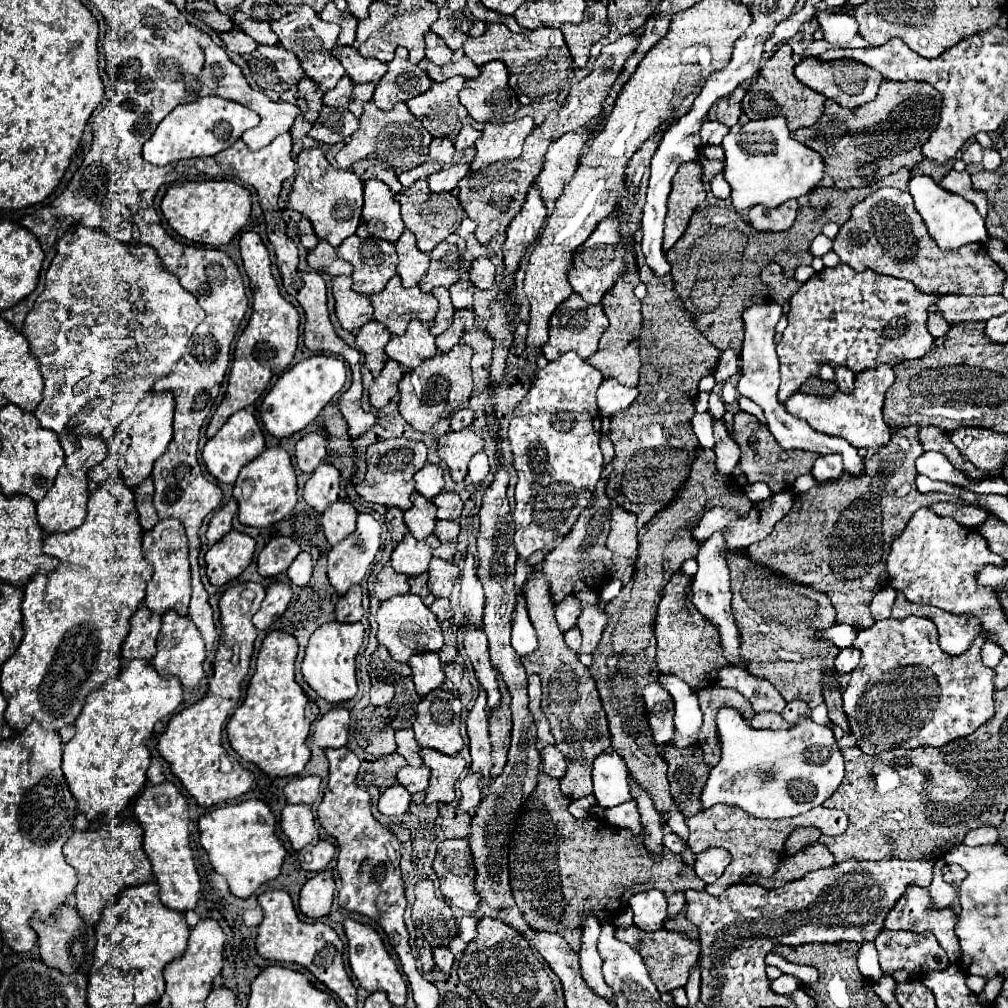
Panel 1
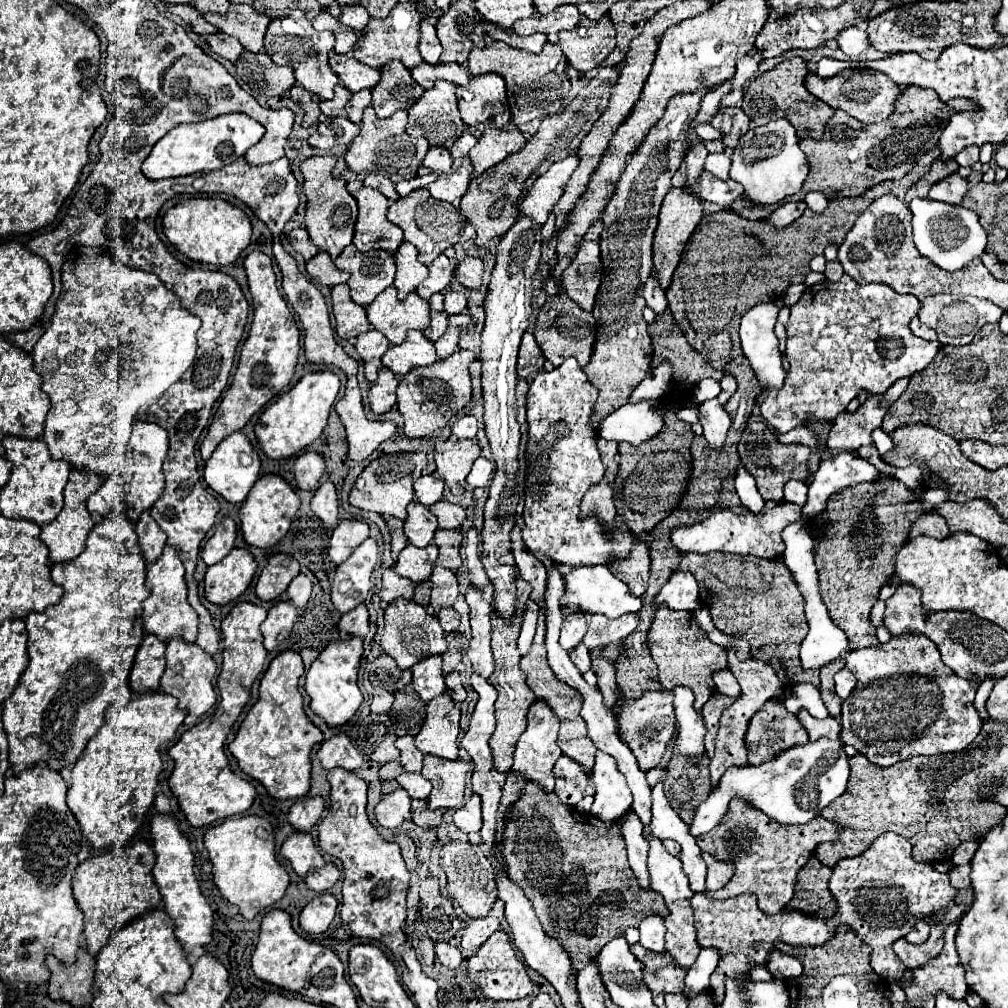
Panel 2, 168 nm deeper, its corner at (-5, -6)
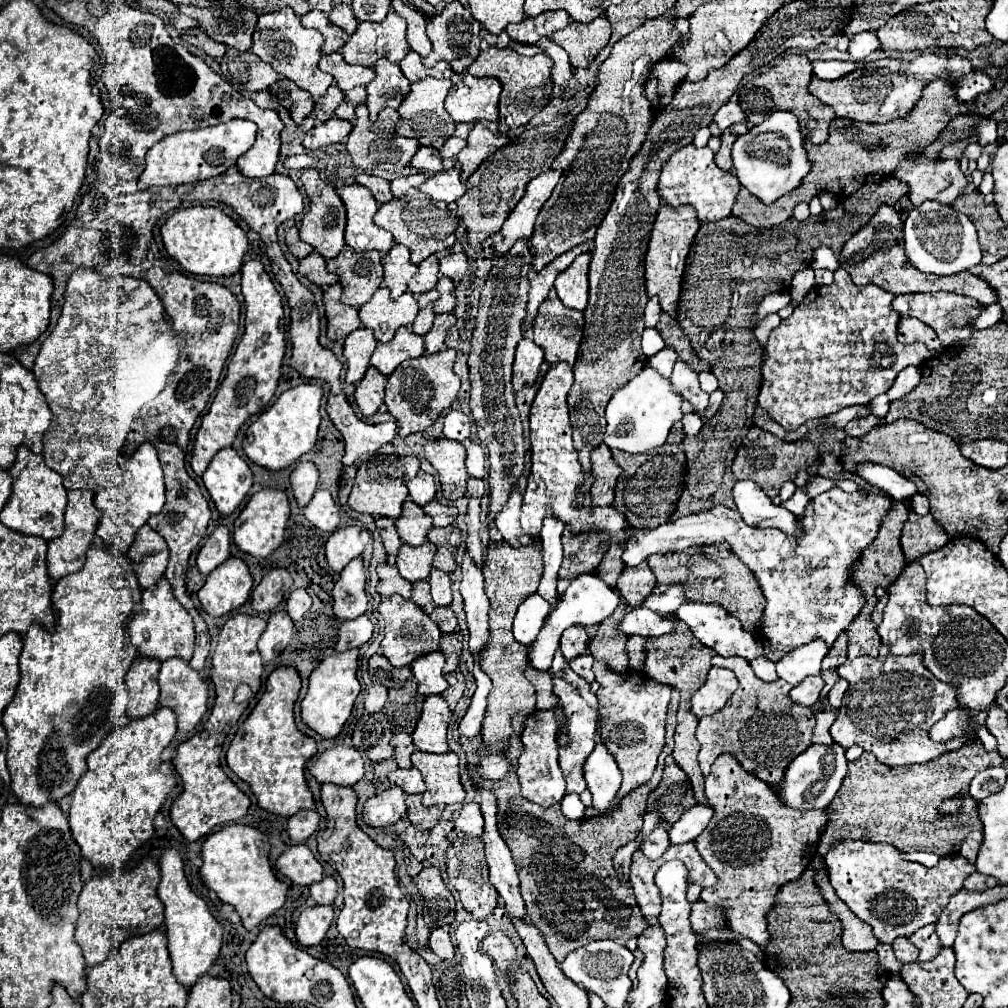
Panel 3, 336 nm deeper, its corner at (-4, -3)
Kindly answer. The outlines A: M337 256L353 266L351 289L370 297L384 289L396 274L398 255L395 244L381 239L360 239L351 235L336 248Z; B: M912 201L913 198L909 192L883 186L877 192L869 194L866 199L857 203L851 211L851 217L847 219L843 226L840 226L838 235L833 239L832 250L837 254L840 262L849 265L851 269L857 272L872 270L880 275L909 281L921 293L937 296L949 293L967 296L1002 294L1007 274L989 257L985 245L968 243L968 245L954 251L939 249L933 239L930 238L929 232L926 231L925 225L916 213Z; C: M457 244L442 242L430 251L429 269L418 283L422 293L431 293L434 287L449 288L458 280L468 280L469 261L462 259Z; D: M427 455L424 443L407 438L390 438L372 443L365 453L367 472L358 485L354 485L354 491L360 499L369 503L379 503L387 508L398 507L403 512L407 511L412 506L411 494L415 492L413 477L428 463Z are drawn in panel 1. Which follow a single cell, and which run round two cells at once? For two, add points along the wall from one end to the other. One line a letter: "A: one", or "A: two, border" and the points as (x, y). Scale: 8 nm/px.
A: one
B: one
C: one
D: one

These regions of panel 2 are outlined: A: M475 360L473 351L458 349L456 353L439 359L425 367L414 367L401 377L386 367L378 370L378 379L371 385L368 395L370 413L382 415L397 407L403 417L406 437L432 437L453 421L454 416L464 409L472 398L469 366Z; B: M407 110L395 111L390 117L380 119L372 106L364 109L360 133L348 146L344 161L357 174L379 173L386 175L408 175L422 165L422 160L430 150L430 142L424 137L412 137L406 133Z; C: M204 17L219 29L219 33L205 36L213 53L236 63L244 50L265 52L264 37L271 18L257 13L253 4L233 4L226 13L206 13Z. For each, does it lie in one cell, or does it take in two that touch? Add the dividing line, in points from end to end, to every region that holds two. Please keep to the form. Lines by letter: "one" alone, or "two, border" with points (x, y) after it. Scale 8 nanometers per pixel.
A: two, border (400, 377), (395, 391), (396, 406)
B: one
C: two, border (219, 32), (230, 34), (245, 49)

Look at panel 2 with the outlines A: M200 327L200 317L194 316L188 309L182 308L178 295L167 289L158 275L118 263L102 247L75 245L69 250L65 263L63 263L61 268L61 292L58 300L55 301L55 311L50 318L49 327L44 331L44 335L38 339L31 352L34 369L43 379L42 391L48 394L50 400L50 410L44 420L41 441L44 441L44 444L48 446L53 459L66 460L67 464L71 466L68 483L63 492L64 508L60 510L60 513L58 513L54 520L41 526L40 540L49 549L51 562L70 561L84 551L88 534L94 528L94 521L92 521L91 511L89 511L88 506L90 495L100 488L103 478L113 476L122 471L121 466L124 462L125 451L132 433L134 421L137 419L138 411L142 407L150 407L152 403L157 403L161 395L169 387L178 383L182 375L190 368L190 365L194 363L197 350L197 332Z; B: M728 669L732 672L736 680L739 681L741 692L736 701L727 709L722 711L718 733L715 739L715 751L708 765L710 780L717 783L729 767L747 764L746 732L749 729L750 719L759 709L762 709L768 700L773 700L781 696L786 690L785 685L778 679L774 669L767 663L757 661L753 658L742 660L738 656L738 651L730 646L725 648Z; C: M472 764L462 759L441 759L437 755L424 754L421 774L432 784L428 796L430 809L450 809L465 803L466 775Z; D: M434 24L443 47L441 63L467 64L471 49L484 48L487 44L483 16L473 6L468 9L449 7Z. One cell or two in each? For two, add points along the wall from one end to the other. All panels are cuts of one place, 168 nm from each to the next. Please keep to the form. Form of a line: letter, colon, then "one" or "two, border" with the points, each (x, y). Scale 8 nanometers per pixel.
A: two, border (71, 468), (88, 469), (103, 477)
B: one
C: one
D: one

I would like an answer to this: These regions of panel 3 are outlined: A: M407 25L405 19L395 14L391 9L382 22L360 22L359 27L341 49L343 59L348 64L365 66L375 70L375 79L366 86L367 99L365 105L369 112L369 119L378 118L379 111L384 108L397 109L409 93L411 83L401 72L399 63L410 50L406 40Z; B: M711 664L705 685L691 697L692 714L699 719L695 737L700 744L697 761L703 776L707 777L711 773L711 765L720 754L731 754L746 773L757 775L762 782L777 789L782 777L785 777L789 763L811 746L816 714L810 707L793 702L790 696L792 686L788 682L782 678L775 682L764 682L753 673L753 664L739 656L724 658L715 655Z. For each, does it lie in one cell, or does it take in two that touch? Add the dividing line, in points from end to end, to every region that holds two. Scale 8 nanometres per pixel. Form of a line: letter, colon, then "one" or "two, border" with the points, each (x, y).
A: two, border (398, 63), (390, 61), (386, 57), (381, 57), (374, 64), (374, 67)
B: two, border (712, 666), (730, 669), (735, 674), (736, 686), (720, 709), (699, 719)

